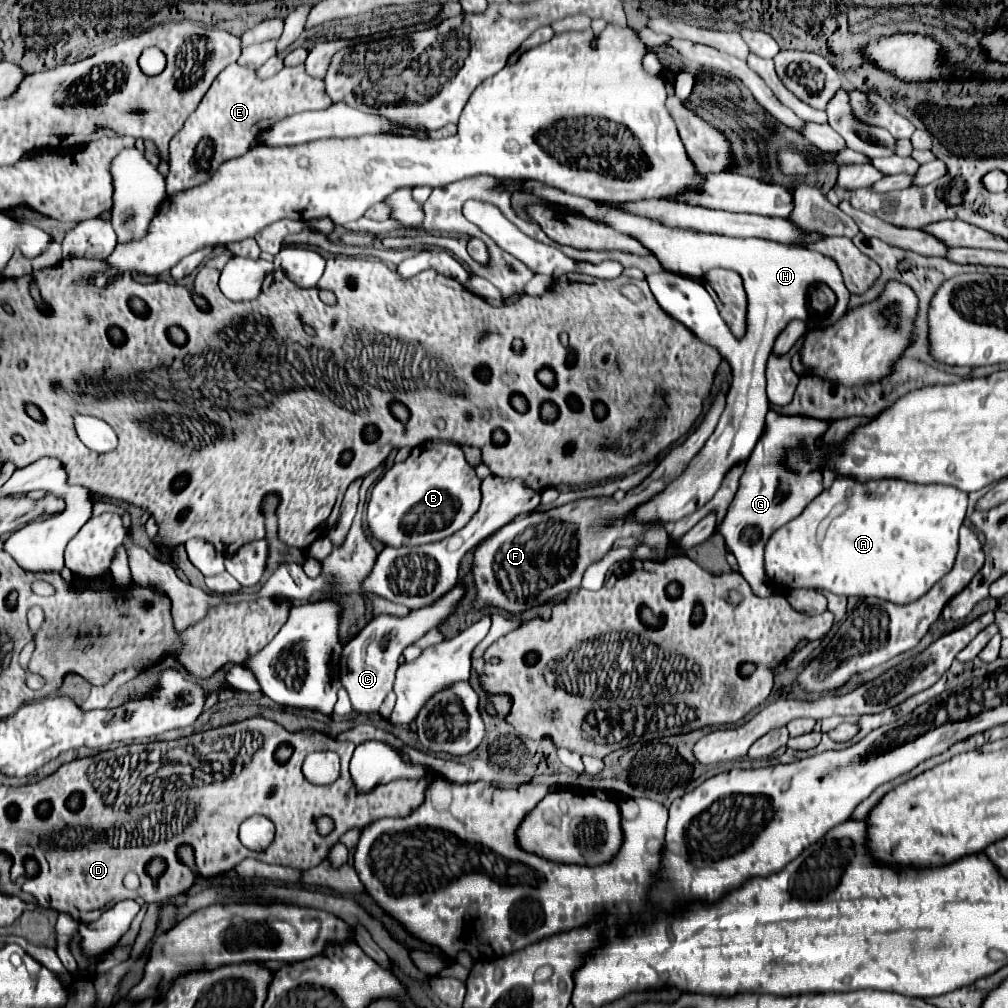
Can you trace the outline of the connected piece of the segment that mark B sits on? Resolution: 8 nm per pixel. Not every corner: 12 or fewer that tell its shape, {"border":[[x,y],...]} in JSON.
{"border":[[425,441],[375,483],[371,535],[441,541],[481,503],[459,445]]}

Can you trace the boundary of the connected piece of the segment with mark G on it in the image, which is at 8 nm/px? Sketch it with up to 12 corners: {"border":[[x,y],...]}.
{"border":[[765,417],[717,525],[755,595],[763,547],[823,491],[823,471],[789,467],[829,421]]}

